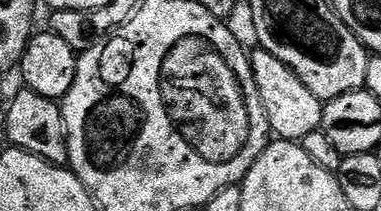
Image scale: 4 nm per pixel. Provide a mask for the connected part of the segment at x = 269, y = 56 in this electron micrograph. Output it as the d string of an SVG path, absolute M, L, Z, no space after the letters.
M262 49L250 52L251 68L257 81L257 93L261 97L261 105L265 105L267 120L272 132L280 139L301 141L309 137L309 133L320 130L323 125L324 100L317 98L306 85L273 53Z

